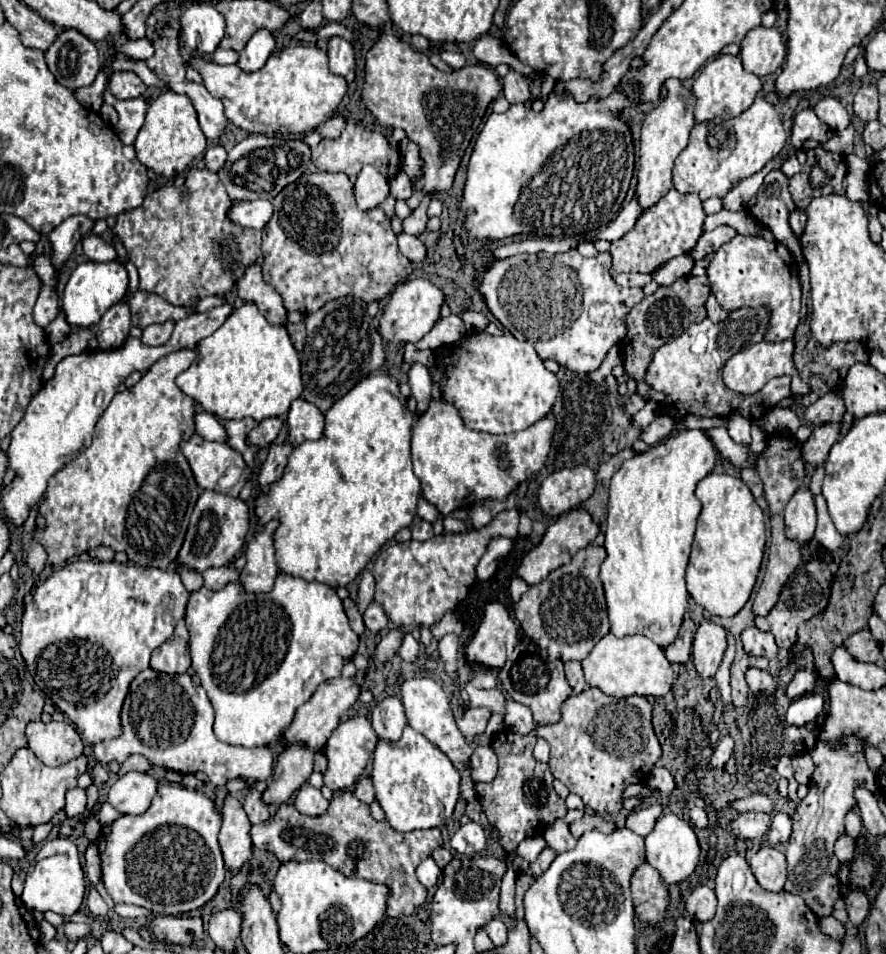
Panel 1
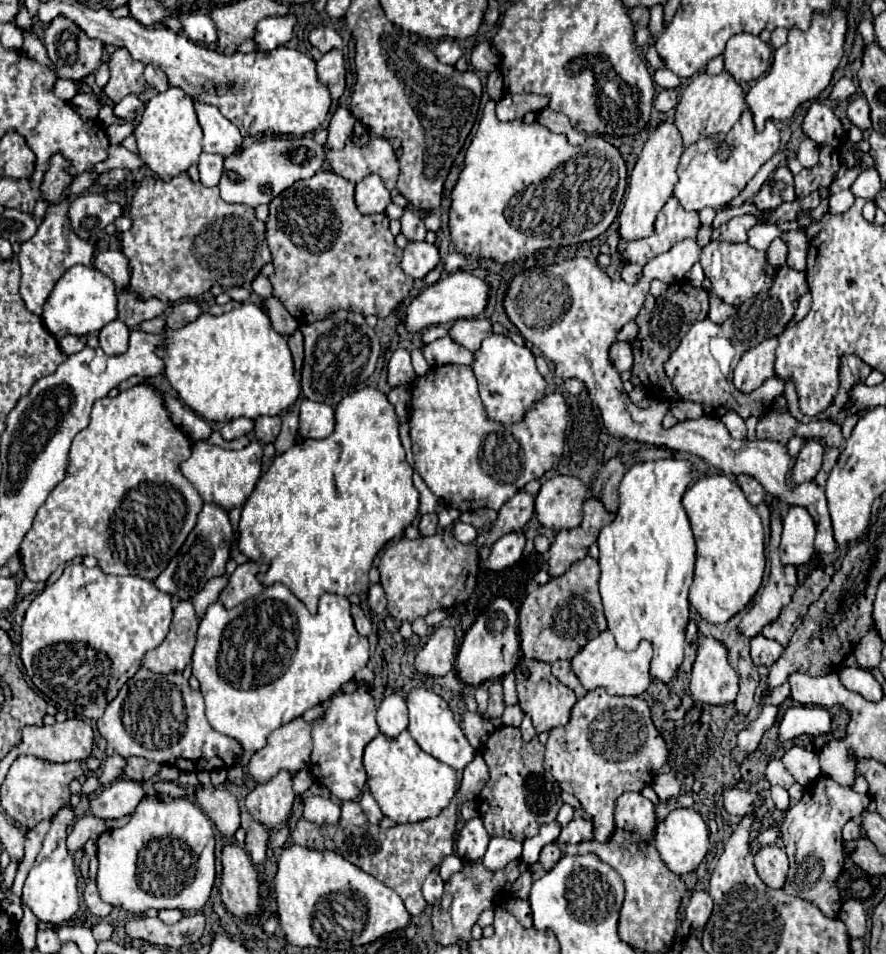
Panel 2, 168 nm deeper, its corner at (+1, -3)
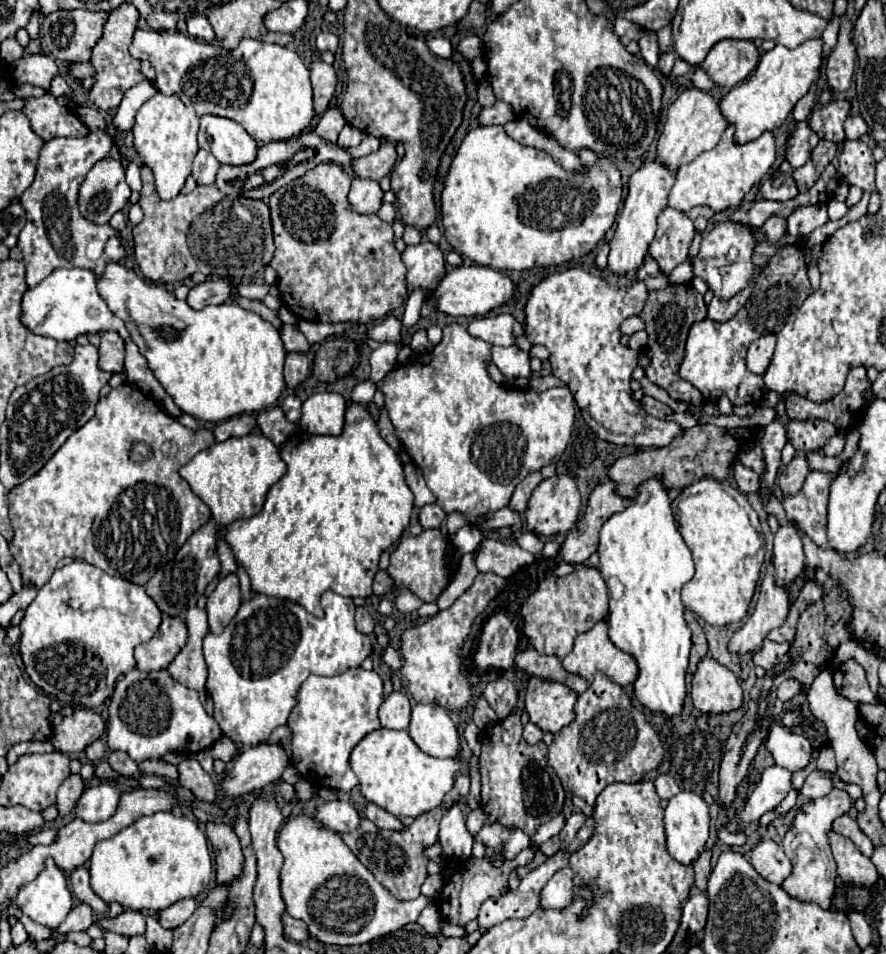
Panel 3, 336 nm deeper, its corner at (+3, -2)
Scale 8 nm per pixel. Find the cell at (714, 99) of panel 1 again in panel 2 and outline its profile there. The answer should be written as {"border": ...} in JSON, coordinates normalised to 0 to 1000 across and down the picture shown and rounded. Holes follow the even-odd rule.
{"border":[[[797,75],[786,78],[781,82],[781,86],[772,92],[767,109],[763,111],[763,124],[761,130],[765,132],[772,153],[790,147],[790,145],[799,145],[806,138],[822,138],[835,124],[835,119],[844,113],[842,109],[842,96],[837,94],[835,86],[831,86],[831,82],[822,75],[801,80]]]}

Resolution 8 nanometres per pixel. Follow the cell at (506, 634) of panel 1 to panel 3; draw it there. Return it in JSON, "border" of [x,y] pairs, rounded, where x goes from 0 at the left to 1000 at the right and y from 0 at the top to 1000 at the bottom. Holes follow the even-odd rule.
{"border":[[[569,643],[555,645],[542,664],[540,680],[535,684],[535,701],[576,701],[584,686],[585,661]]]}

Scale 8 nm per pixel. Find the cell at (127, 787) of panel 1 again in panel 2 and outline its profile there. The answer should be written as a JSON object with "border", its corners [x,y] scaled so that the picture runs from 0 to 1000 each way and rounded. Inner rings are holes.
{"border":[[[144,816],[131,818],[102,839],[102,851],[115,860],[140,857],[153,849],[160,836],[163,828],[156,820],[149,820]]]}

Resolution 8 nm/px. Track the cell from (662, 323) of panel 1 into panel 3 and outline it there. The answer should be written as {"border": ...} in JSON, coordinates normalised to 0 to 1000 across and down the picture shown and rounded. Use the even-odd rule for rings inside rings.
{"border":[[[756,297],[754,301],[745,305],[734,305],[734,311],[722,332],[727,334],[729,349],[731,349],[731,362],[727,370],[734,374],[734,383],[727,387],[729,395],[743,406],[752,408],[754,414],[763,420],[777,420],[777,422],[781,420],[781,425],[795,422],[792,412],[765,393],[765,385],[772,376],[772,364],[774,364],[774,353],[777,353],[779,343],[786,336],[797,334],[797,318],[792,309],[786,307],[779,297],[772,297],[772,299]]]}

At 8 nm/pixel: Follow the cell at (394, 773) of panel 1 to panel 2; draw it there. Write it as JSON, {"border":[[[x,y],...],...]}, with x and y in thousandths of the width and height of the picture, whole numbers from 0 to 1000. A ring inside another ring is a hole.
{"border":[[[456,765],[449,774],[427,769],[413,782],[411,805],[415,811],[415,828],[424,836],[431,853],[447,864],[467,864],[494,855],[508,843],[517,828],[515,809],[506,801],[481,790],[467,778],[460,765]]]}

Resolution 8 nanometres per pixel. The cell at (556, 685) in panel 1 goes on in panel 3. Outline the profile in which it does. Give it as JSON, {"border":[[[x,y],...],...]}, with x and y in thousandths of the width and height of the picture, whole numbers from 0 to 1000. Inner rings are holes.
{"border":[[[598,710],[594,724],[594,745],[598,749],[598,756],[612,766],[630,768],[634,762],[648,756],[650,733],[652,729],[634,716]]]}

